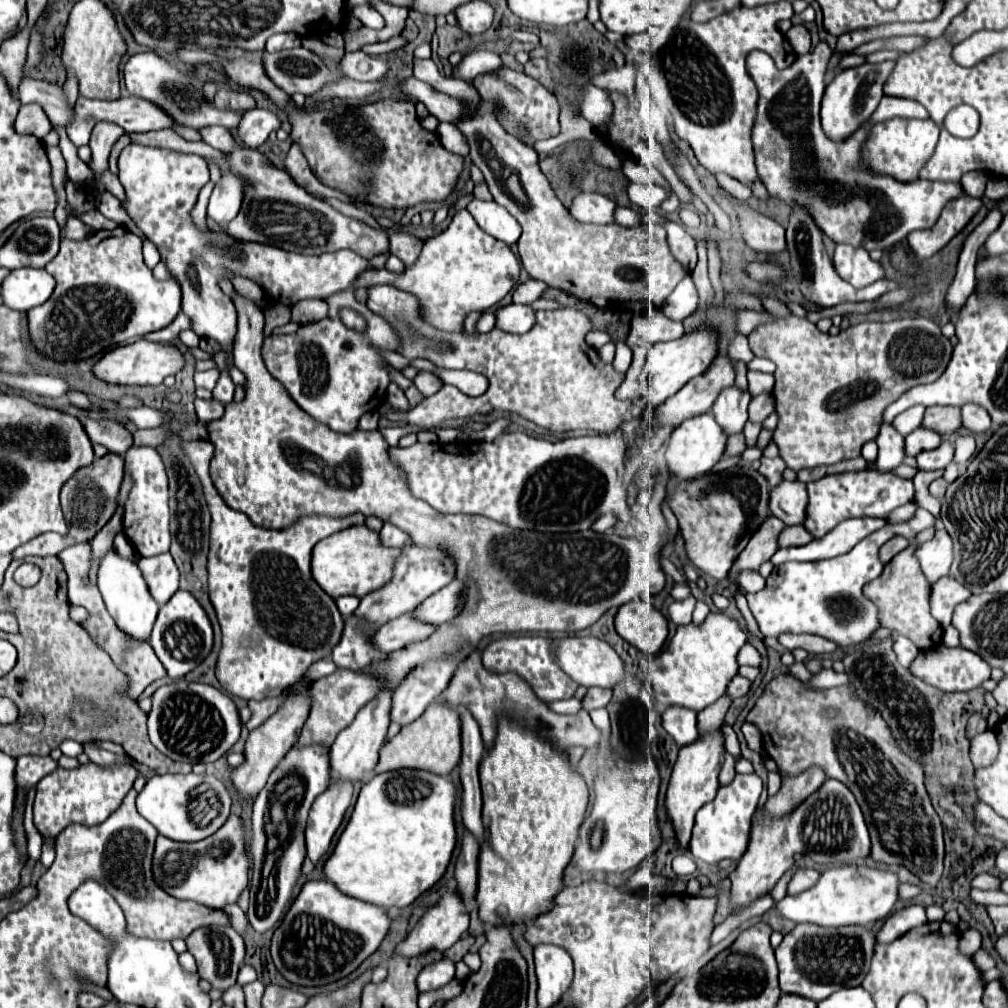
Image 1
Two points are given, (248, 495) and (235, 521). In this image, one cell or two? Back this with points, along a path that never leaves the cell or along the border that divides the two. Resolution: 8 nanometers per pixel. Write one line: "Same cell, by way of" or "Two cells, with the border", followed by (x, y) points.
Two cells, with the border (212, 480), (220, 497), (224, 499), (228, 507), (248, 515), (250, 521), (254, 525), (258, 525), (258, 527), (276, 529)

